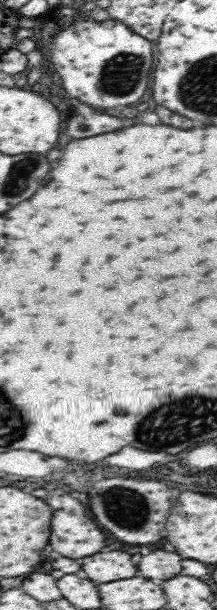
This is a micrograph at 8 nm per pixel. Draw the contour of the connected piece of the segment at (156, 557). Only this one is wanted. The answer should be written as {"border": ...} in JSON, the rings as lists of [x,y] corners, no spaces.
{"border":[[[151,551],[149,555],[141,557],[139,571],[141,571],[141,577],[165,581],[181,573],[181,557],[177,553]]]}

